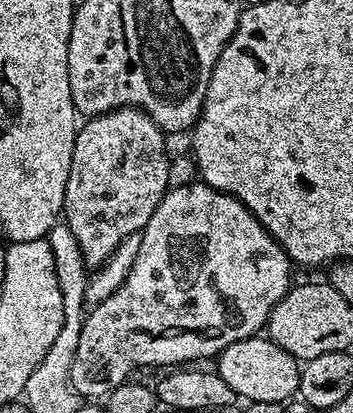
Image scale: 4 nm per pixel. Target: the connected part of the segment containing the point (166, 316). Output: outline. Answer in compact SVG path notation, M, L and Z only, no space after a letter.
M202 182L194 183L183 184L180 188L172 187L163 195L163 200L157 206L157 210L153 210L153 218L149 218L149 222L142 230L140 250L137 251L137 258L134 259L128 276L121 282L120 288L115 293L94 305L84 315L81 339L77 342L77 354L73 354L73 366L71 367L71 384L80 397L106 397L108 392L112 392L118 384L124 383L130 377L127 375L134 368L159 368L162 364L187 366L192 362L199 362L195 360L207 360L210 356L211 359L218 357L219 353L224 352L233 342L262 333L273 306L277 302L281 302L287 289L292 287L291 271L293 271L293 265L291 259L283 253L283 247L267 233L265 226L261 226L261 222L257 222L255 215L237 197L230 196L227 192L219 192Z

